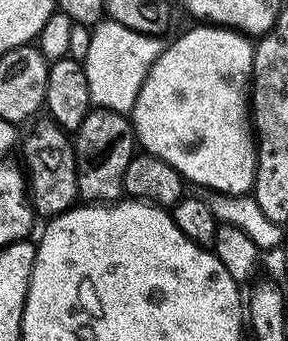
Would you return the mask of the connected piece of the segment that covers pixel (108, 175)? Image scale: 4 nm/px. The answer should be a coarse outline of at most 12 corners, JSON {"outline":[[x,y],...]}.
{"outline":[[93,108],[74,131],[80,197],[115,203],[138,149],[123,112]]}

